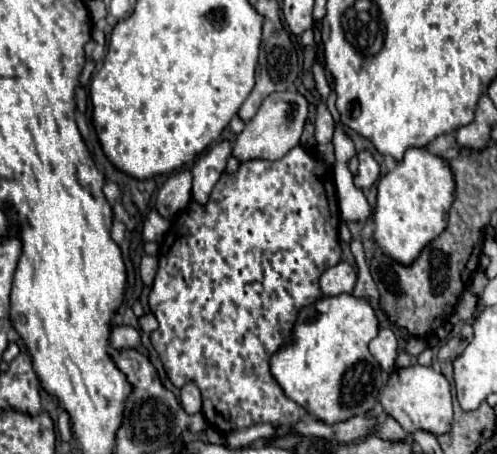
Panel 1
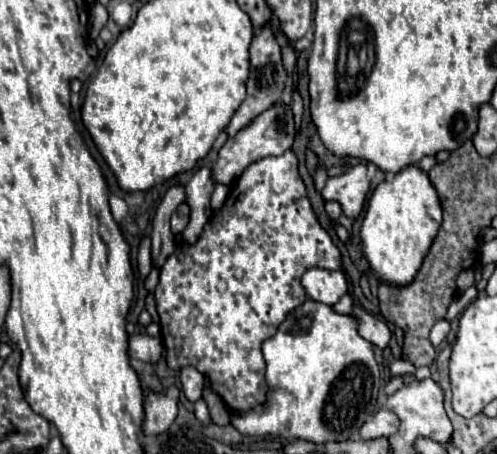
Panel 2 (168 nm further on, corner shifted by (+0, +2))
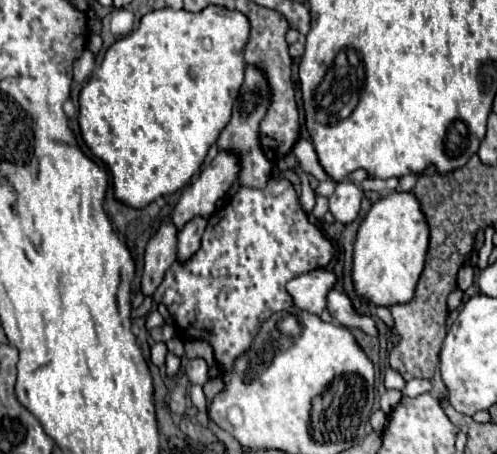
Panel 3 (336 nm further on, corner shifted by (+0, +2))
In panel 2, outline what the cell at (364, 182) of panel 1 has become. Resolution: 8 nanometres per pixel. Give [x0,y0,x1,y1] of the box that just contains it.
[321,164,369,218]

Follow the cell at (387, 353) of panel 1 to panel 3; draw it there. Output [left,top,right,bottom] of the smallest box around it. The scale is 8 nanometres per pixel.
[327,290,377,336]

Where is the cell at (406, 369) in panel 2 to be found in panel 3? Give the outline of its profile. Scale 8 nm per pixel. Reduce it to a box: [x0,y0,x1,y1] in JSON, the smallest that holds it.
[385,368,405,390]

